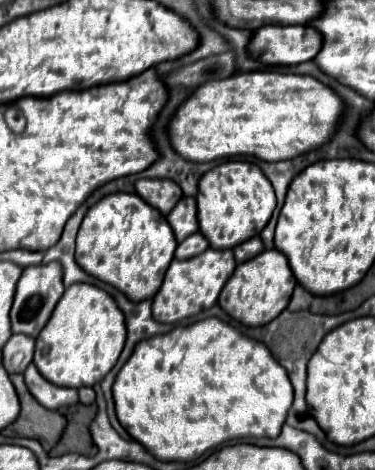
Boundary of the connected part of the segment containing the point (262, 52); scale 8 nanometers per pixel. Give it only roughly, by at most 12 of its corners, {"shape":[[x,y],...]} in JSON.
{"shape":[[261,26],[247,52],[263,64],[301,64],[321,48],[311,26]]}

